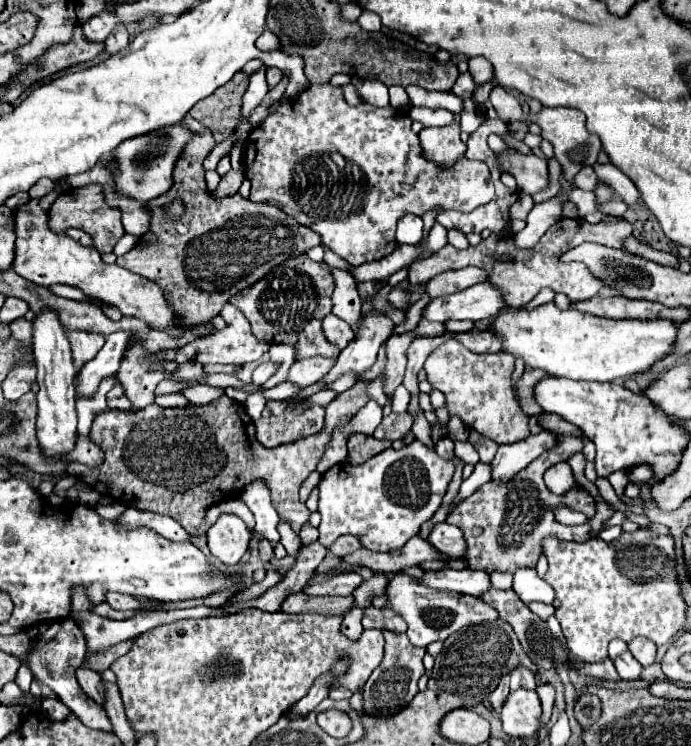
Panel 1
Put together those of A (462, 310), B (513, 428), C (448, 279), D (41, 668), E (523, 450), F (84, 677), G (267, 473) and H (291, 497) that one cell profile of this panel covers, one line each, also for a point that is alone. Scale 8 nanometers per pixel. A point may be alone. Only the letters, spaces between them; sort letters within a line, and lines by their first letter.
A
B
C
D
E
F
G H

